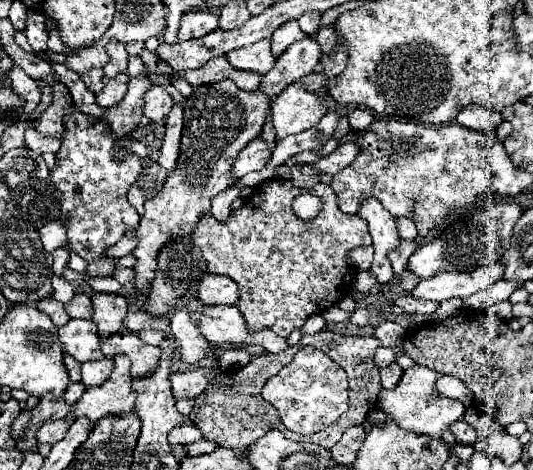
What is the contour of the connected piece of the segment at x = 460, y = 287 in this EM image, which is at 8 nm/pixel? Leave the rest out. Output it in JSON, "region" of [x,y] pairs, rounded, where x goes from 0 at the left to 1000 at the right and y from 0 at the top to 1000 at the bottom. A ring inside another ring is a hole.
{"region":[[[942,555],[897,568],[886,581],[826,581],[822,589],[792,594],[769,628],[784,636],[811,636],[822,645],[848,632],[882,632],[904,615],[923,611],[931,598],[942,594],[942,581]]]}

